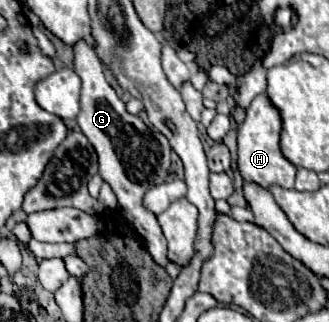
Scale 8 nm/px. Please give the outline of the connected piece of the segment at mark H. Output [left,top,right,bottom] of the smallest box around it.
[237,93,295,189]

